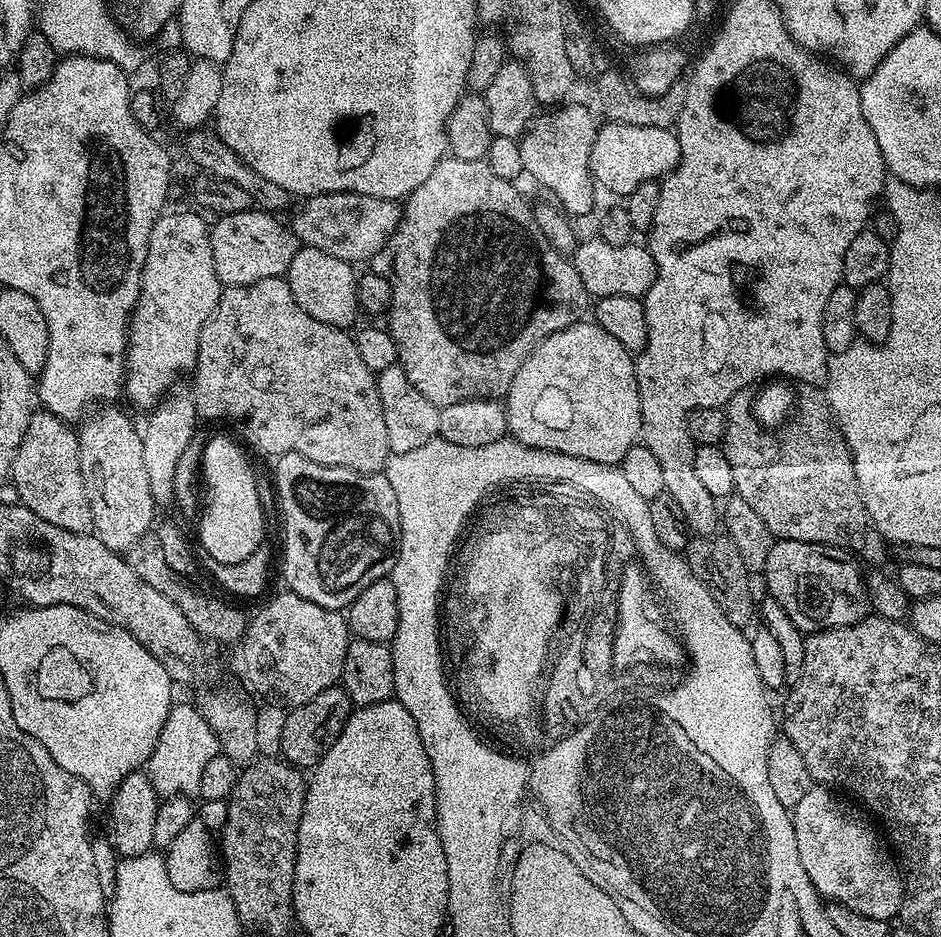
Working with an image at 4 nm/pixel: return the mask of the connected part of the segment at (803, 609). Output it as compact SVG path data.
M776 540L766 558L762 579L768 587L767 595L773 596L778 606L790 614L790 622L794 622L801 632L811 634L825 632L827 628L850 626L869 615L868 593L859 567L857 557L842 548Z

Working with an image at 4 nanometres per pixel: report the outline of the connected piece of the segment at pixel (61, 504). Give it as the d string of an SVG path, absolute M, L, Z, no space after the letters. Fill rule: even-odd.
M43 410L33 411L22 444L12 463L11 487L16 487L19 503L34 510L38 518L54 522L62 530L93 531L92 515L80 465L80 438L71 423Z

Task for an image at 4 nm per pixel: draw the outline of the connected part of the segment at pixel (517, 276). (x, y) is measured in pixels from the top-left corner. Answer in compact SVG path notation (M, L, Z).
M451 158L441 160L438 166L434 166L434 174L430 174L430 178L426 178L426 182L422 182L422 186L418 186L407 196L406 203L402 208L402 219L399 228L397 228L395 235L388 240L387 247L372 257L370 261L371 271L376 272L379 276L386 277L391 284L392 300L391 306L386 313L386 319L388 319L388 321L386 321L386 327L394 338L394 346L398 348L397 363L400 363L402 370L406 372L406 378L409 378L410 382L413 382L414 386L439 409L466 400L490 400L507 397L510 386L514 382L514 374L518 374L518 370L522 370L522 362L526 362L526 358L530 353L550 334L556 333L558 330L566 329L572 324L579 323L583 319L582 314L585 312L587 304L590 304L588 291L585 290L585 286L582 284L582 278L579 277L576 268L565 253L554 250L554 246L550 246L546 234L542 234L538 221L532 217L533 205L531 203L527 204L527 202L520 197L520 192L516 187L517 185L513 183L513 181L507 180L506 178L498 178L498 174L494 174L494 170L490 170L487 159L475 160L474 162L462 162L461 160L453 160Z

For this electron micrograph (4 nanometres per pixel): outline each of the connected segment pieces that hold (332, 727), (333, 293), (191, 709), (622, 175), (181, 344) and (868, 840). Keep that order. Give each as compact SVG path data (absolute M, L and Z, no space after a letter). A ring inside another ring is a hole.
M333 686L314 694L310 702L295 705L292 712L280 724L280 752L293 768L311 770L316 763L332 750L337 738L342 734L346 722L351 718L354 705L348 691L342 686Z
M301 246L294 254L294 262L290 262L286 279L294 302L298 302L310 318L318 318L318 322L326 322L326 326L348 330L358 317L357 275L357 269L342 258L334 258L334 254L326 254L326 250Z
M173 703L166 722L162 726L162 734L158 734L158 742L146 765L148 777L157 797L195 793L203 768L209 764L210 758L221 755L221 752L218 738L214 730L210 730L210 722L206 722L199 707L195 703Z
M604 122L596 129L594 146L590 154L593 181L601 189L626 198L647 180L659 181L673 172L680 161L680 147L675 131L647 126L626 126ZM601 184L601 185L600 185Z
M199 211L172 212L161 216L150 230L150 246L146 250L146 266L142 270L142 282L136 309L128 321L128 358L126 375L122 385L126 400L136 408L151 410L160 403L180 375L191 373L198 358L198 342L204 324L218 306L222 285L214 270L214 258L210 246L210 224Z
M813 786L806 790L798 806L791 809L794 838L798 838L798 858L802 858L802 870L806 870L817 896L825 901L858 910L858 914L866 914L866 918L895 921L899 917L904 897L904 878L897 861L880 849L880 840L876 837L875 830L866 821L859 820L839 798L841 799L831 787Z

